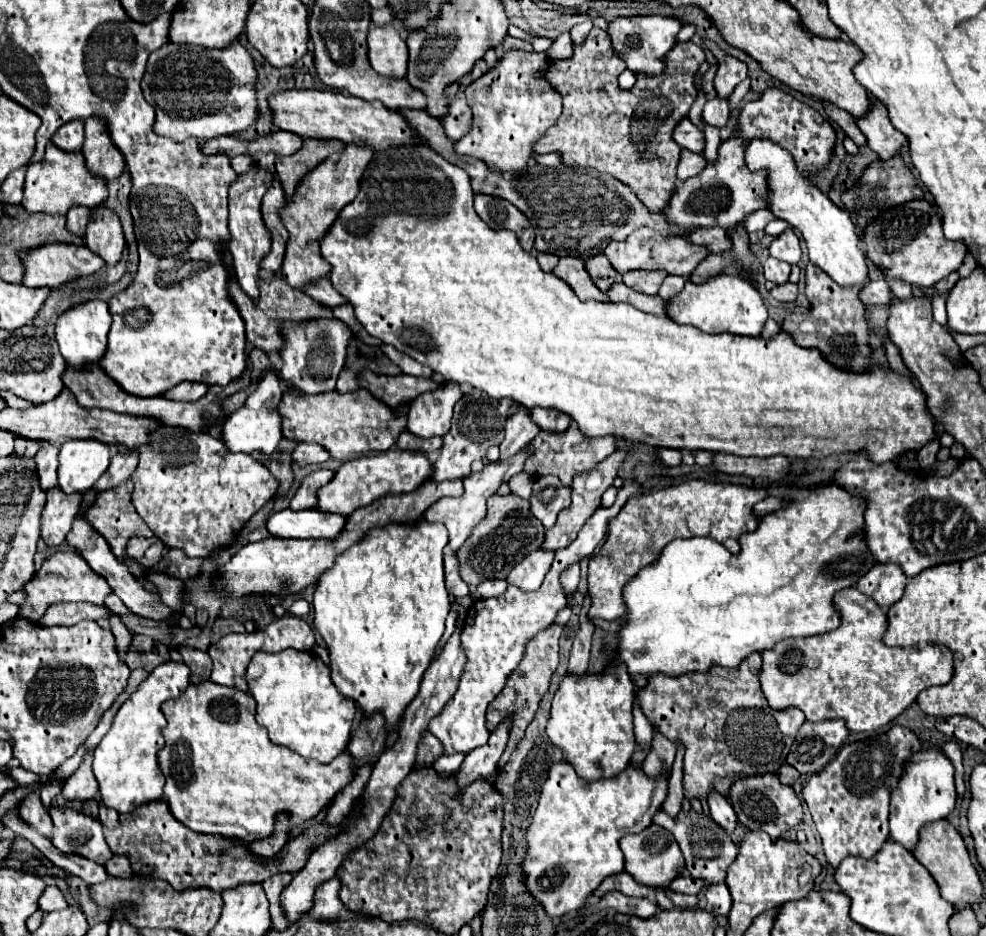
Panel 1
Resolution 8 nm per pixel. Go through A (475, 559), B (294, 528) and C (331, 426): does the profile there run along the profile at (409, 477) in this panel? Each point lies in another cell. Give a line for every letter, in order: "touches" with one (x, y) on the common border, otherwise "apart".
A: apart
B: touches (330, 512)
C: touches (364, 453)

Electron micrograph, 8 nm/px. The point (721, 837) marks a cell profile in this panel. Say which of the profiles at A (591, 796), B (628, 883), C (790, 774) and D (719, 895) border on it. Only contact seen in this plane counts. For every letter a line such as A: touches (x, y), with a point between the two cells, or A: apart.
A: touches (655, 815)
B: apart
C: apart
D: touches (715, 882)

